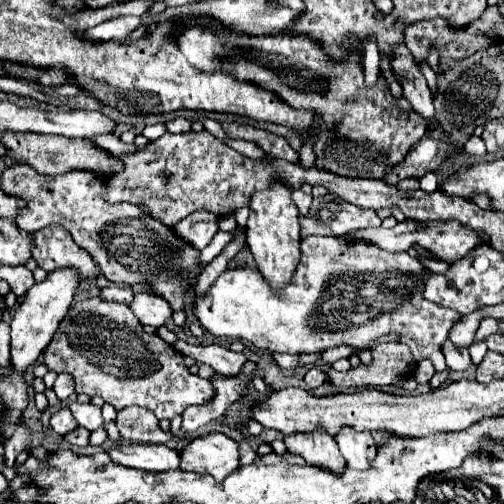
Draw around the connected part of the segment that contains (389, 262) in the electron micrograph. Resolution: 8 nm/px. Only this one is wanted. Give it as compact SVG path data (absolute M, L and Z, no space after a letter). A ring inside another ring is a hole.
M304 237L300 241L300 263L294 269L294 275L290 279L290 283L284 289L274 289L266 283L266 279L262 277L262 273L258 269L250 269L250 267L236 267L236 269L226 269L218 275L218 279L212 283L212 287L204 293L204 295L196 295L194 299L194 315L196 319L202 323L204 329L208 329L212 335L216 337L232 337L232 339L244 339L248 343L252 343L256 349L262 351L280 351L280 353L292 353L292 355L300 355L300 353L316 353L316 351L326 351L330 347L338 347L338 345L356 345L356 347L366 347L368 341L378 339L380 335L386 333L398 333L400 341L406 343L414 355L416 361L422 359L430 359L434 363L437 372L441 372L447 368L446 361L440 353L440 345L444 339L448 339L448 333L452 329L452 325L460 319L460 315L456 315L456 311L448 311L444 307L436 307L434 303L428 303L422 297L422 273L426 271L422 267L422 263L414 257L410 257L408 253L390 253L390 251L382 251L378 247L366 247L366 243L354 243L352 247L348 247L348 243L340 243L340 237ZM324 301L324 329L318 329L318 319L316 319L316 307Z

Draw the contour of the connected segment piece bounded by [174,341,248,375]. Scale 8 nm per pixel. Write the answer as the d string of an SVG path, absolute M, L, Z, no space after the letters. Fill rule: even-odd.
M178 341L174 347L182 355L188 355L188 357L200 361L200 363L206 363L206 365L214 367L214 371L218 375L236 375L236 373L240 373L240 369L248 361L244 353L234 353L234 351L224 349L220 345L194 347L194 345L188 345L186 341Z

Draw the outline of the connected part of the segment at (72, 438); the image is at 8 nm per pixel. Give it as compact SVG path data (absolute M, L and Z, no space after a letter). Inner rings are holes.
M78 427L78 429L74 429L72 433L68 433L68 435L64 437L64 441L72 443L72 445L76 445L76 447L86 447L88 441L90 441L90 431L84 429L84 427Z

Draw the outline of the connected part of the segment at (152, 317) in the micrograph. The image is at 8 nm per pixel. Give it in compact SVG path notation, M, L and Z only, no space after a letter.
M138 293L134 295L132 303L128 305L132 313L138 317L142 325L152 325L160 327L168 319L172 319L172 309L166 303L166 299L160 299L160 295L154 293Z

